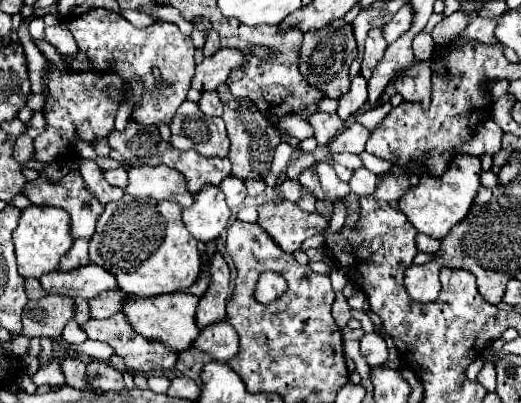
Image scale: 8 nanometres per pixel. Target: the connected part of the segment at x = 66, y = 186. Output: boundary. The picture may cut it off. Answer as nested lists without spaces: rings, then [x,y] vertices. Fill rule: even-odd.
[[[71,169],[63,179],[59,181],[49,181],[47,177],[39,175],[35,181],[27,181],[27,185],[23,187],[23,195],[29,197],[31,203],[35,205],[51,205],[51,207],[61,207],[65,209],[69,215],[71,215],[71,233],[73,233],[73,239],[79,239],[79,237],[87,237],[91,239],[91,233],[95,231],[95,225],[97,225],[97,219],[99,215],[103,213],[105,205],[99,203],[87,189],[85,189],[85,181],[79,173],[79,169]]]

